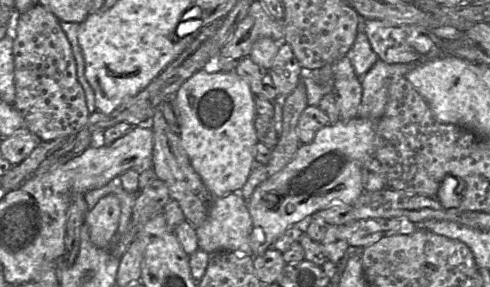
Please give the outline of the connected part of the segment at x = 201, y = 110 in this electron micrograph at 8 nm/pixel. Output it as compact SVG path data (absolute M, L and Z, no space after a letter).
M204 70L185 81L175 94L181 145L211 196L223 197L240 191L254 167L256 145L259 142L254 127L257 116L254 98L247 81L236 73L208 73Z

